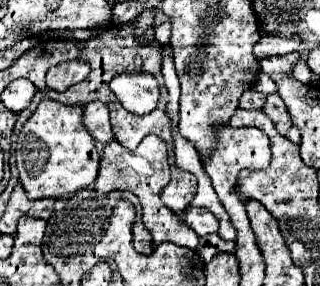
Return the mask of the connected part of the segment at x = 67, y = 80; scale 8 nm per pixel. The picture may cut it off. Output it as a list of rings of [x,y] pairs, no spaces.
[[[67,61],[49,69],[47,85],[61,92],[83,81],[87,75],[89,75],[89,65],[85,61]]]

